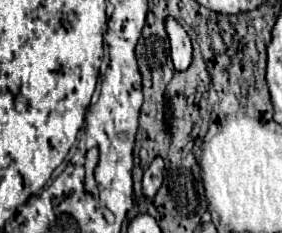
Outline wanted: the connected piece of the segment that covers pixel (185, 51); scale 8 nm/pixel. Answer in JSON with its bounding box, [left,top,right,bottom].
[165,17,193,73]

